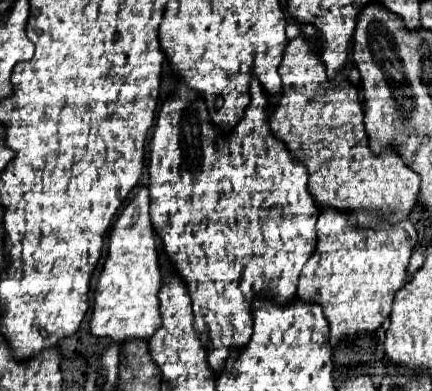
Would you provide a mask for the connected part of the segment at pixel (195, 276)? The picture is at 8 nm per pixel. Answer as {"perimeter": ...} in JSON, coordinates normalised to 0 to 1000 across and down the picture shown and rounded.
{"perimeter":[[[414,205],[410,215],[410,230],[377,261],[368,292],[363,292],[363,312],[359,312],[359,332],[354,332],[354,353],[345,363],[345,481],[350,481],[350,573],[359,583],[359,593],[373,604],[377,614],[377,629],[382,629],[382,645],[387,655],[396,660],[400,680],[410,685],[410,696],[424,706],[433,737],[438,737],[438,757],[442,757],[442,772],[447,772],[447,803],[451,803],[451,839],[456,839],[456,854],[470,875],[470,890],[475,890],[475,905],[479,905],[479,921],[488,926],[488,941],[507,957],[516,951],[516,936],[521,936],[521,921],[539,905],[539,895],[558,890],[567,875],[576,875],[586,844],[581,844],[581,788],[576,788],[576,772],[586,757],[600,757],[600,752],[613,752],[613,757],[627,757],[637,762],[641,772],[669,772],[674,762],[683,762],[683,747],[688,747],[688,711],[697,701],[697,685],[701,675],[711,670],[711,660],[725,650],[729,639],[729,609],[734,609],[734,593],[729,593],[729,568],[734,568],[734,552],[738,552],[738,527],[729,527],[729,512],[720,506],[720,491],[711,481],[711,425],[692,409],[678,404],[674,384],[627,338],[623,327],[623,246],[618,235],[604,225],[600,205],[581,205],[581,220],[576,220],[576,240],[581,240],[581,261],[576,271],[567,276],[567,292],[563,302],[530,332],[530,338],[516,338],[512,327],[502,327],[493,312],[488,312],[488,297],[484,297],[484,276],[479,276],[479,261],[475,251],[456,235],[456,230],[442,230],[424,205]]]}

